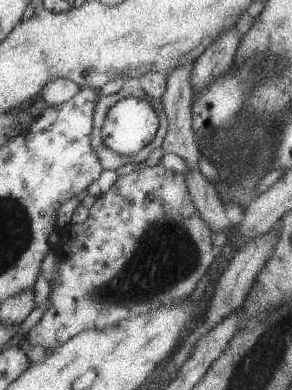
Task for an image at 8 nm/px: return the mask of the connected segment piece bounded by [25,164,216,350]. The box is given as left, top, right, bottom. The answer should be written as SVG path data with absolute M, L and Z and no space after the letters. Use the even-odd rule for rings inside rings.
M161 164L151 167L140 165L139 167L127 168L122 171L117 181L113 182L110 188L107 188L105 192L95 198L95 202L93 202L88 209L87 218L85 218L83 224L65 226L57 230L57 233L59 236L58 246L56 247L58 255L55 263L55 274L53 274L53 278L49 278L48 281L50 291L49 301L46 304L47 306L45 312L43 312L43 316L39 318L39 322L25 335L28 341L27 347L41 346L41 348L55 350L55 348L59 348L61 344L64 344L67 340L70 340L83 330L103 330L103 328L111 328L111 326L115 326L119 320L133 318L133 316L137 316L137 314L149 312L151 308L157 308L157 306L161 306L161 304L171 304L171 302L175 302L175 300L187 298L197 286L197 282L199 282L201 276L207 272L211 263L216 260L216 249L210 242L213 232L207 228L207 222L201 220L201 216L197 214L197 208L193 206L183 174L165 169Z

